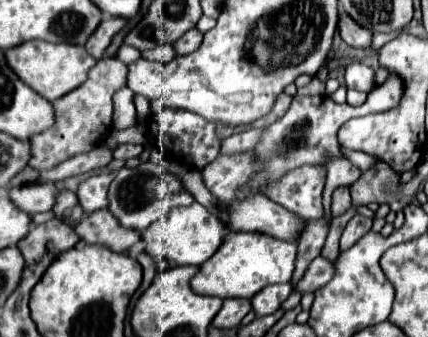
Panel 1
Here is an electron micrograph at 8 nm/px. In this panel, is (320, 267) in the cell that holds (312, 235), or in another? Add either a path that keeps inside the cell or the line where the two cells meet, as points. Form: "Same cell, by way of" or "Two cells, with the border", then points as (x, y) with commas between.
Two cells, with the border (294, 287), (296, 286), (296, 283), (298, 283), (298, 281), (302, 278), (304, 271), (307, 271), (309, 264), (315, 258), (318, 258), (321, 255)

